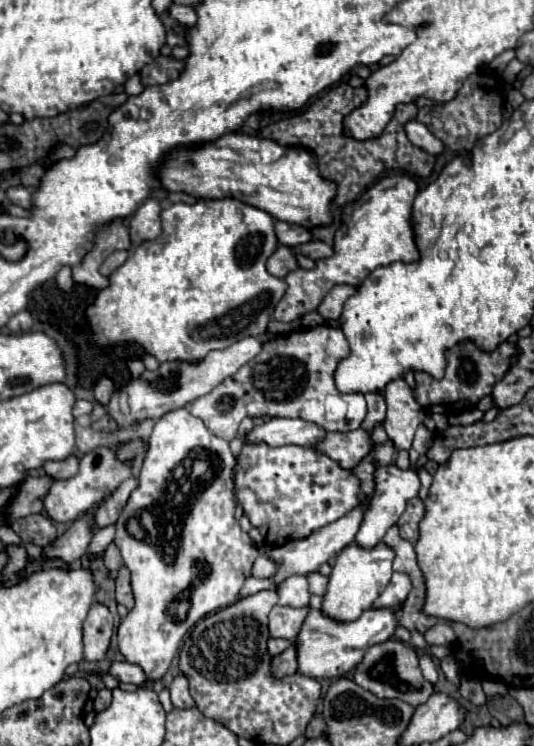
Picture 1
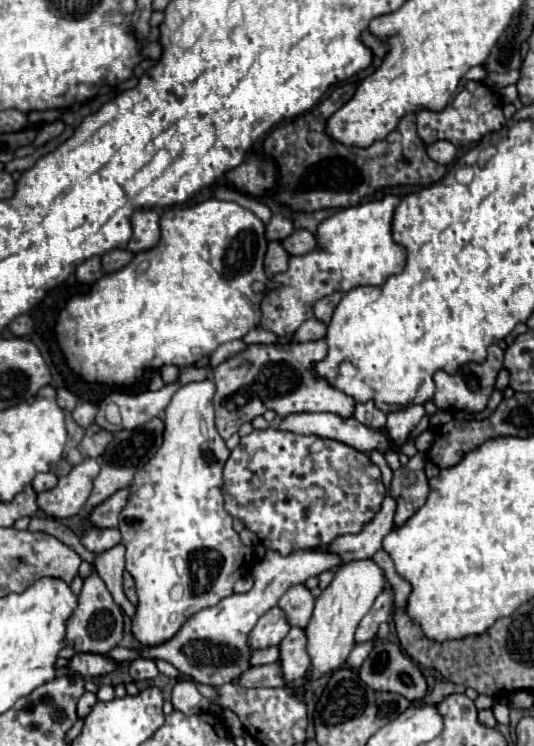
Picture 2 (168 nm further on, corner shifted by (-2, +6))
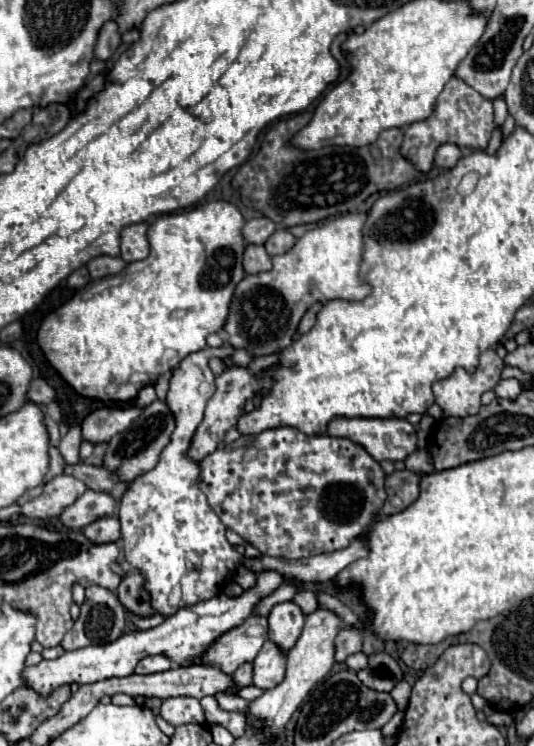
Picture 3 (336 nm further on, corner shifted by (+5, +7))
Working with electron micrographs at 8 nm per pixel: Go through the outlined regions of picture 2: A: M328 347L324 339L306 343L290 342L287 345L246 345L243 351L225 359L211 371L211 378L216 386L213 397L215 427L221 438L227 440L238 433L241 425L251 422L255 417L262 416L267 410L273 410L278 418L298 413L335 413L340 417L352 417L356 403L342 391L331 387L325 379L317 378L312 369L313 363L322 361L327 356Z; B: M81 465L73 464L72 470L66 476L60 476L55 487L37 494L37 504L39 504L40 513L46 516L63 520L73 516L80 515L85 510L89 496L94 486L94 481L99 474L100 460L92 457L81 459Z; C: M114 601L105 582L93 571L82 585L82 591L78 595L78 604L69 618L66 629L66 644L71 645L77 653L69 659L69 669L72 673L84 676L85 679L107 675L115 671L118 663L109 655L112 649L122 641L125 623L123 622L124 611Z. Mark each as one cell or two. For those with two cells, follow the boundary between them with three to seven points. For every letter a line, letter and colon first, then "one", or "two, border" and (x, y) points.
A: one
B: one
C: two, border (77, 652), (90, 651), (105, 654)

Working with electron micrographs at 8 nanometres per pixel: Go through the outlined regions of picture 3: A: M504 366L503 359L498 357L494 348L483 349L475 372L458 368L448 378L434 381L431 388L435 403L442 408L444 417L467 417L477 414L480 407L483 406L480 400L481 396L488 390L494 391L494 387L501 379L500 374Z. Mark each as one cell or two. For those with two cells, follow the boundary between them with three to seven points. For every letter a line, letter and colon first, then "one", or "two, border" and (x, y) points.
A: one

